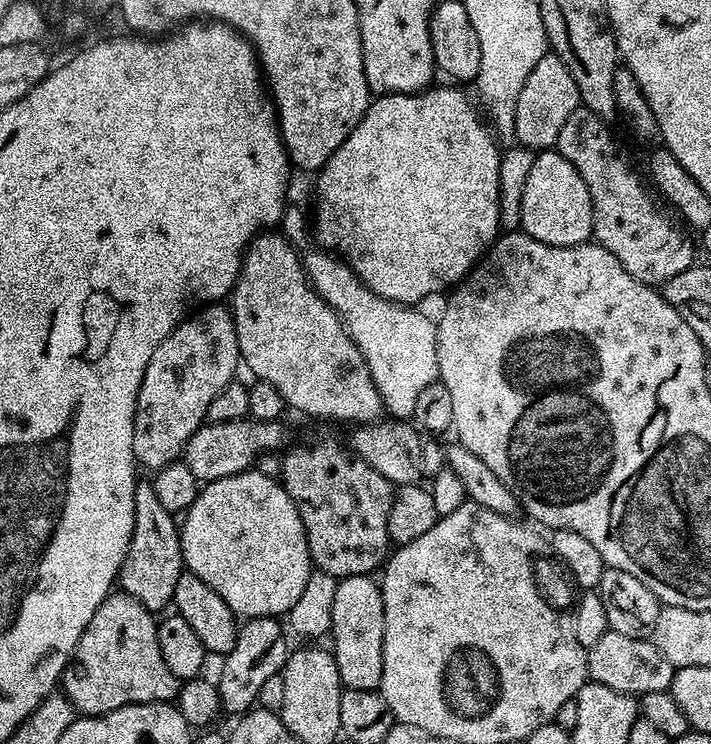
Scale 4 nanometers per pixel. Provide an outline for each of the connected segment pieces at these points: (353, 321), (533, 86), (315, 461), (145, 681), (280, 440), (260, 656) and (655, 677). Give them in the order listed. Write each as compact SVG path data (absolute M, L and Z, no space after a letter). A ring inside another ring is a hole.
M285 207L278 228L284 239L291 242L299 253L312 289L336 311L350 338L358 346L370 374L376 380L376 389L385 409L413 408L422 395L422 389L437 383L440 375L436 320L419 312L419 307L396 304L393 300L374 294L374 290L370 290L356 277L356 271L333 253L316 246L304 252L308 248L308 240L310 244L309 233L308 236L304 233L307 228L309 231L310 220L304 217L302 209Z
M546 54L538 61L538 66L530 70L530 78L526 78L526 86L522 86L522 94L518 94L518 110L514 110L514 140L519 147L530 148L533 152L547 152L555 149L558 133L570 114L581 107L578 86L574 86L574 78L570 78L570 70L554 54Z
M316 440L312 448L307 448L304 444L290 448L282 456L282 483L302 518L313 565L319 571L337 578L367 576L375 573L375 568L377 567L377 571L390 555L388 523L394 485L386 478L382 478L378 470L374 470L367 462L349 451L345 445L344 449L336 440Z
M123 590L113 591L94 610L90 626L82 634L76 647L76 655L62 677L62 691L77 713L86 716L101 716L110 710L118 710L127 704L166 704L180 695L181 680L166 666L162 650L158 650L156 633L157 617Z
M251 418L217 424L206 422L184 447L183 463L194 470L197 480L201 482L230 478L239 472L247 472L264 453L279 453L285 447L282 425L280 420L262 422Z
M254 616L239 625L234 650L230 650L228 655L223 657L220 680L215 681L225 713L243 714L249 711L257 703L258 690L262 690L262 685L269 678L283 673L290 651L284 632L286 633L285 625L271 616Z
M609 631L602 634L602 638L598 638L598 642L594 642L592 648L587 649L588 654L588 679L593 684L601 684L602 686L610 686L610 690L618 690L624 692L628 696L642 697L646 694L654 694L655 692L666 692L672 687L672 679L676 673L676 669L672 667L669 660L661 654L656 645L648 638L630 638L630 634L618 634Z

